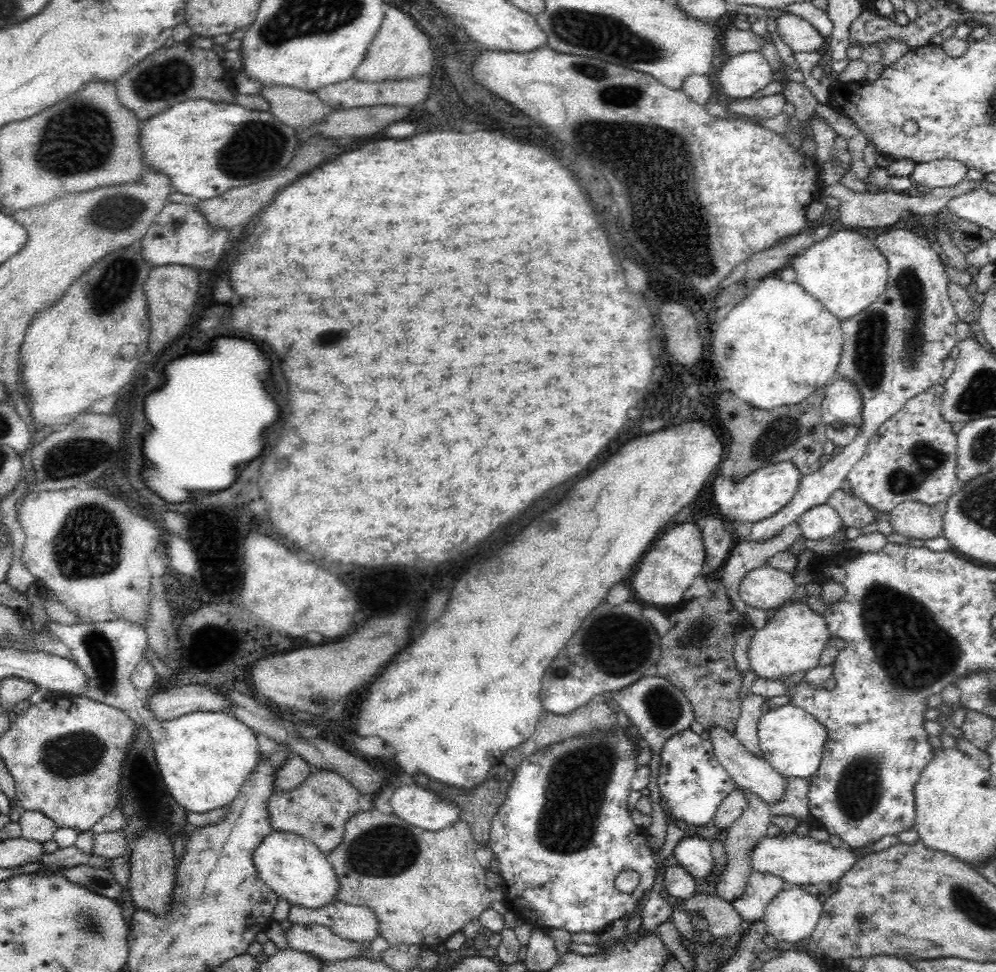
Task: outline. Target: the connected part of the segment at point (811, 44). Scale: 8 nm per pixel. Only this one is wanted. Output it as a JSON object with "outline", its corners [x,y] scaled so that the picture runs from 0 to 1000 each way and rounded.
{"outline":[[[791,13],[779,21],[781,37],[795,53],[818,52],[828,42],[826,37],[807,19]]]}

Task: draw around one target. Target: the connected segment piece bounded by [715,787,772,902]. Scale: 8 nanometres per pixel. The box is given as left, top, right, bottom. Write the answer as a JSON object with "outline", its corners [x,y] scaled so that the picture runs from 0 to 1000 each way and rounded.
{"outline":[[[740,810],[748,819],[750,828],[746,833],[745,840],[739,844],[730,857],[726,859],[726,868],[731,880],[731,893],[729,897],[723,901],[721,909],[719,909],[719,922],[733,928],[736,924],[742,923],[751,907],[751,902],[755,899],[754,896],[754,874],[758,871],[761,864],[769,861],[771,850],[773,850],[775,837],[773,837],[774,829],[769,826],[765,820],[758,818],[751,811]]]}

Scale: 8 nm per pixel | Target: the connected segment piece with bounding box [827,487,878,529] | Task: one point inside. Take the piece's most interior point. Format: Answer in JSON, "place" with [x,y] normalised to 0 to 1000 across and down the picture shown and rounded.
{"place":[856,526]}

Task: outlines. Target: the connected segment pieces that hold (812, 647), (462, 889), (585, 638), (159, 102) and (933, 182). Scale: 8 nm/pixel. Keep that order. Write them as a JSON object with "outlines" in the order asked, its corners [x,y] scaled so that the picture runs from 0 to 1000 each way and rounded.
{"outlines":[[[[807,620],[785,623],[780,632],[775,632],[772,642],[754,656],[750,669],[752,689],[757,691],[759,698],[771,702],[783,702],[799,691],[815,689],[823,685],[825,669],[832,656],[834,654],[827,636],[817,632]]],[[[374,830],[349,842],[343,862],[333,877],[327,879],[339,906],[335,926],[373,936],[380,948],[379,962],[392,974],[409,971],[435,976],[446,972],[469,949],[481,947],[486,936],[494,935],[496,928],[506,927],[506,915],[492,915],[488,910],[489,894],[476,883],[481,869],[474,862],[472,849],[462,843],[436,856],[414,850],[396,837],[384,836]]],[[[604,619],[548,688],[544,702],[545,731],[567,736],[603,718],[607,712],[618,713],[634,706],[659,682],[661,657],[657,645],[645,634],[643,623],[608,623]]],[[[190,42],[176,43],[171,49],[161,48],[157,53],[153,53],[143,66],[124,77],[115,86],[118,102],[120,107],[133,114],[141,126],[158,115],[167,113],[174,107],[191,102],[235,105],[232,75],[223,68],[219,57],[214,50],[201,50]]],[[[940,164],[920,169],[915,178],[918,185],[932,193],[953,192],[970,182],[971,172],[956,164]]]]}

